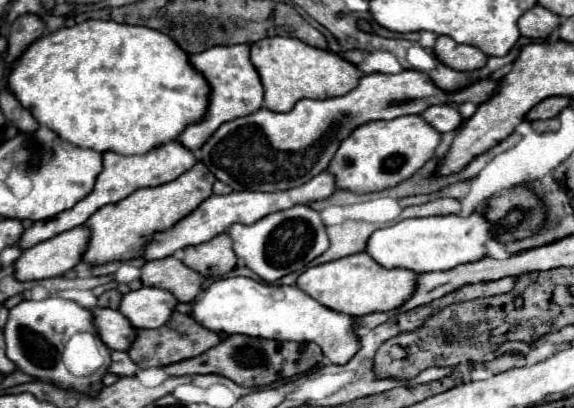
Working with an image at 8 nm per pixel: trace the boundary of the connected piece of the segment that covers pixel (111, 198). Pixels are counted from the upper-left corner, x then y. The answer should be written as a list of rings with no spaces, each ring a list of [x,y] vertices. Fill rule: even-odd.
[[[170,141],[170,143],[164,143],[160,147],[154,147],[152,151],[144,153],[144,155],[120,155],[120,153],[114,153],[114,151],[106,151],[106,153],[102,153],[102,173],[96,177],[96,185],[94,185],[92,193],[86,195],[82,201],[78,201],[72,209],[66,209],[52,219],[36,221],[32,227],[28,227],[24,231],[18,247],[20,249],[30,249],[30,247],[34,247],[34,245],[38,245],[46,239],[52,239],[58,233],[64,233],[64,231],[74,229],[78,225],[84,225],[88,221],[88,217],[94,215],[100,207],[104,207],[108,203],[122,201],[128,195],[132,195],[136,189],[164,185],[164,183],[176,179],[178,175],[182,175],[184,171],[188,171],[194,163],[196,163],[194,153],[186,151],[178,141]]]

